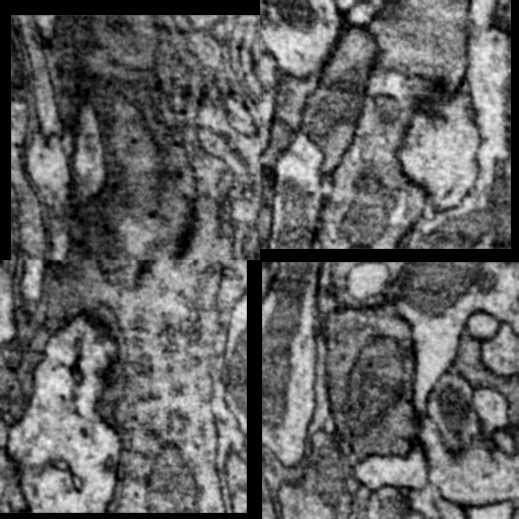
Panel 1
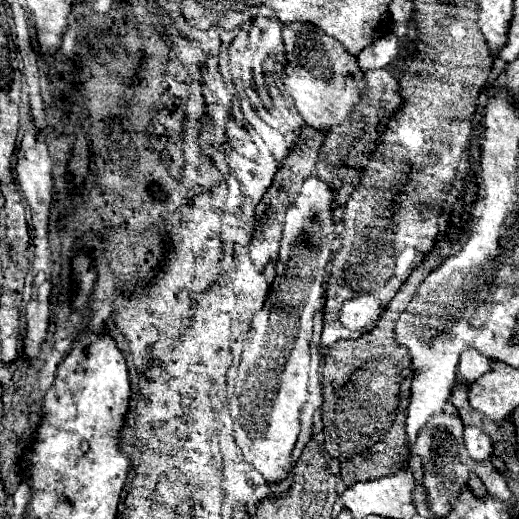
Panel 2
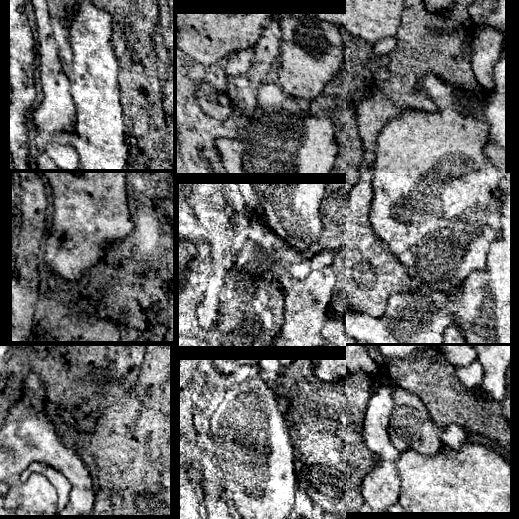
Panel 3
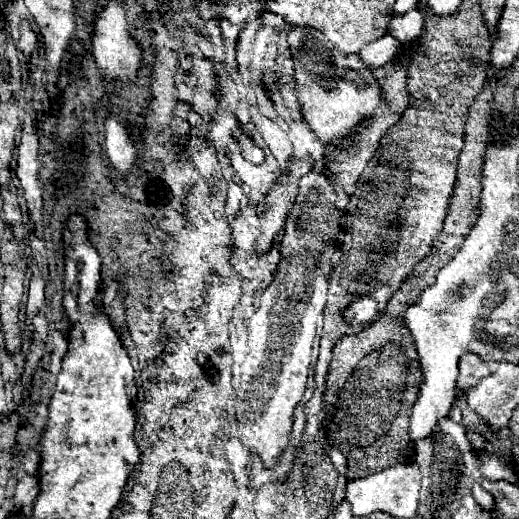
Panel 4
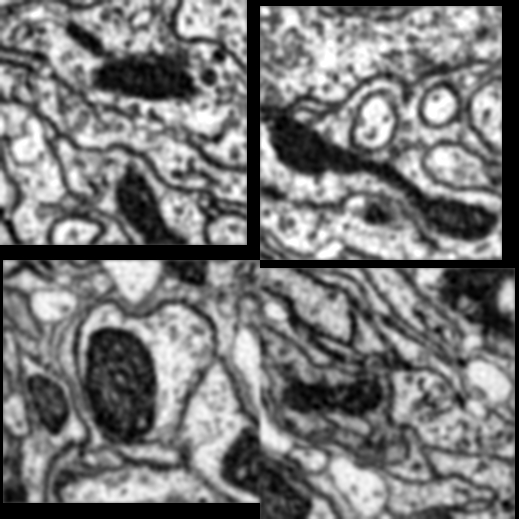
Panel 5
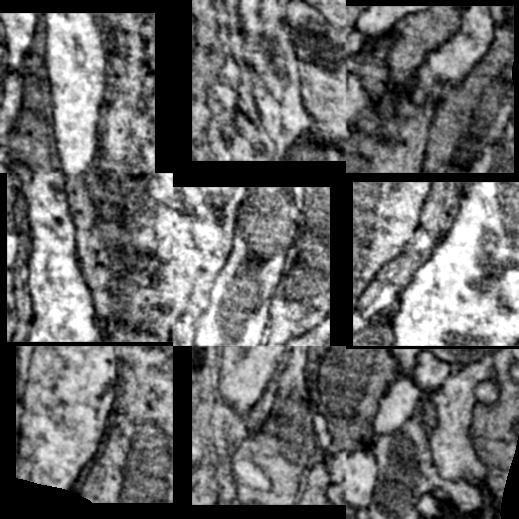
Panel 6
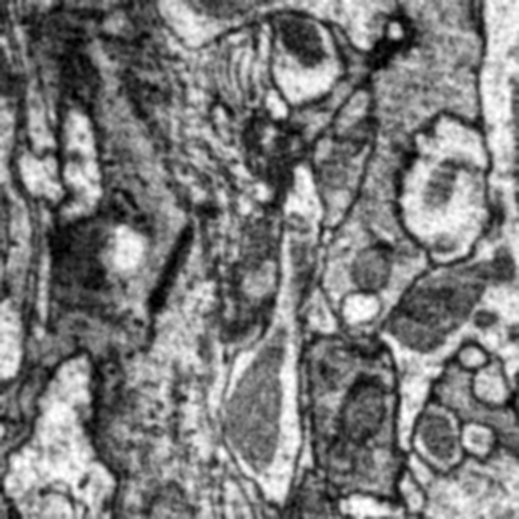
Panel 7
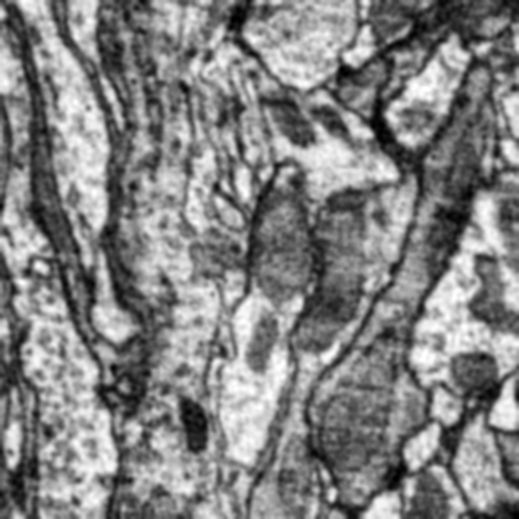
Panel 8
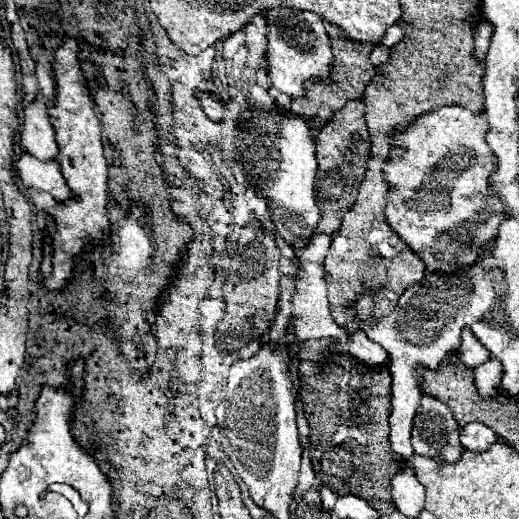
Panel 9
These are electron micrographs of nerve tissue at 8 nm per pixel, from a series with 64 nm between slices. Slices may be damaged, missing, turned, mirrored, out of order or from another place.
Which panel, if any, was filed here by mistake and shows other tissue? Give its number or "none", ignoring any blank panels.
5

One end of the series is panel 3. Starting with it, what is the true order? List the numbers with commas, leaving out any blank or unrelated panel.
3, 9, 7, 1, 2, 4, 6, 8

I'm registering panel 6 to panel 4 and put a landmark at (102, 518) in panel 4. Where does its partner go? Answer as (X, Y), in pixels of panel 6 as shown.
(73, 478)

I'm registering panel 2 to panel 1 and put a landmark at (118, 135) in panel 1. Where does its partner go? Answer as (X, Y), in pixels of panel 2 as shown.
(109, 144)

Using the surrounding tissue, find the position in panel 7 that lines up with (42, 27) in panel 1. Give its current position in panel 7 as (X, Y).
(37, 33)

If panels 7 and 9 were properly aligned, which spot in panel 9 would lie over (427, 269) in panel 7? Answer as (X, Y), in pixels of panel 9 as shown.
(427, 269)

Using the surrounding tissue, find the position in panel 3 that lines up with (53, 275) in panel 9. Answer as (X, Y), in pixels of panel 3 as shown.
(65, 252)

